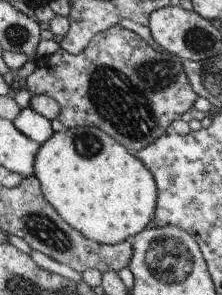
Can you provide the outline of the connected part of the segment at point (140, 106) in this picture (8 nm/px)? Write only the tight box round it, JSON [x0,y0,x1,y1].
[25,24,199,153]

